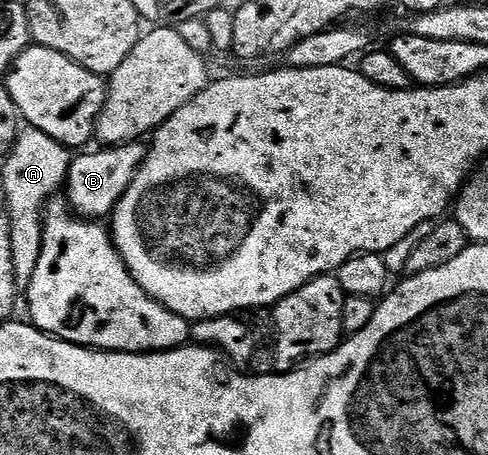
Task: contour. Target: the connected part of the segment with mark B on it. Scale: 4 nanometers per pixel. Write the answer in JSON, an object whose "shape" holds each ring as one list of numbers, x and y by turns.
{"shape":[[141,142,115,144,100,149,102,152,82,151,74,155,69,162,69,178,67,181,67,204,78,217,94,222,108,217,123,194,131,186,135,174,145,161,146,145]]}

